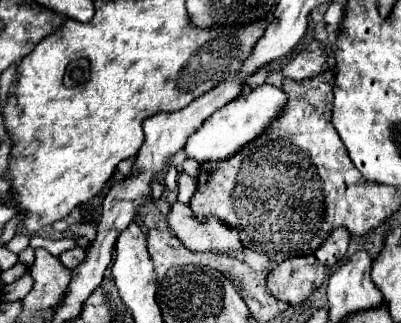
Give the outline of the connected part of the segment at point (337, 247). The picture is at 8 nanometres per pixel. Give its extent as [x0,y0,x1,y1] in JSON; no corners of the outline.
[268,230,348,306]

